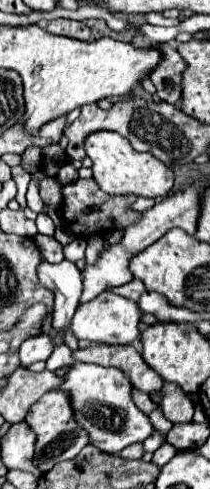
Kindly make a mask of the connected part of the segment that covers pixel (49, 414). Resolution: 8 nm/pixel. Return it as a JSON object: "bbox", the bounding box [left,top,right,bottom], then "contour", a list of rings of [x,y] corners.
{"bbox":[26,391,90,473],"contour":[[[48,391],[46,395],[40,397],[40,401],[36,401],[32,405],[32,409],[28,411],[28,417],[26,417],[26,423],[36,431],[38,439],[36,439],[36,465],[40,467],[42,473],[46,473],[48,469],[52,469],[56,463],[60,461],[66,461],[66,459],[72,459],[76,457],[88,443],[90,443],[90,437],[88,437],[88,431],[74,419],[74,409],[72,409],[72,403],[68,401],[68,393],[64,391]]]}

